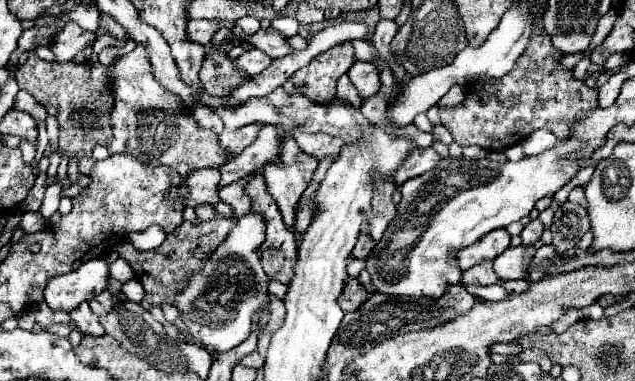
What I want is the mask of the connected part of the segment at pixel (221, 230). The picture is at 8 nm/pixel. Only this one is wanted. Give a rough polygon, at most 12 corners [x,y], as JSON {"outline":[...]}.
{"outline":[[185,220],[155,250],[117,242],[145,310],[175,306],[235,220]]}

